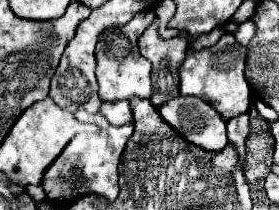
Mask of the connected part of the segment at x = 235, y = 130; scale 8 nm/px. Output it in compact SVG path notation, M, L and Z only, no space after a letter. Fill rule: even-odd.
M248 114L236 116L228 122L228 138L230 144L236 148L238 152L238 168L246 168L246 150L244 150L244 142L250 134L250 124L248 124Z

